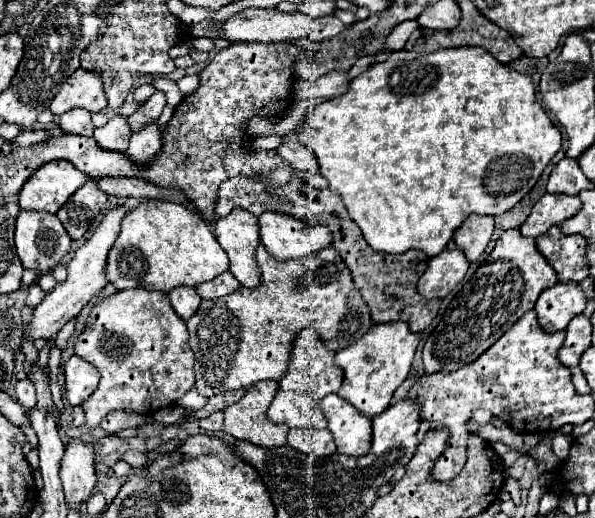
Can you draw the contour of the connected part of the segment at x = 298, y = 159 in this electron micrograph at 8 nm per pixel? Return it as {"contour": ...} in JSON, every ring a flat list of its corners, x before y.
{"contour":[[283,142,279,148,277,148,277,154,289,162,295,170,299,172,309,172,311,174,317,174,319,172,319,162,317,158,313,156,313,152,309,148,305,148,301,142]]}

